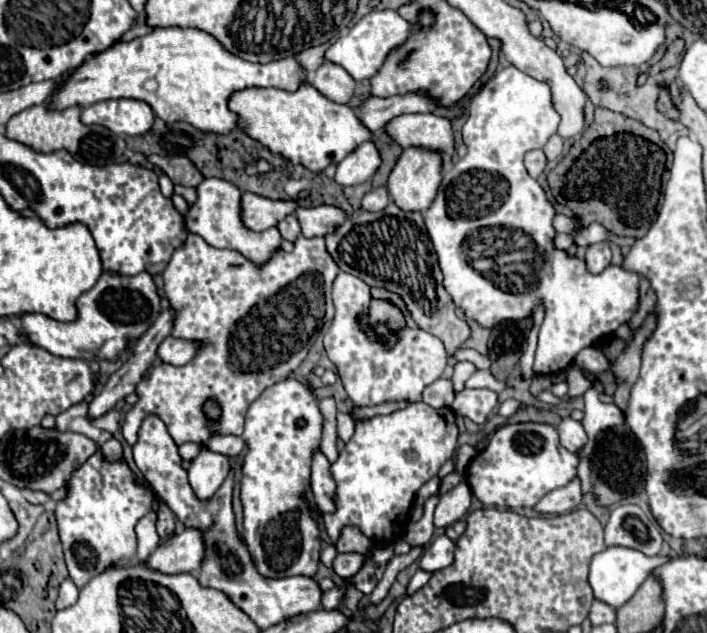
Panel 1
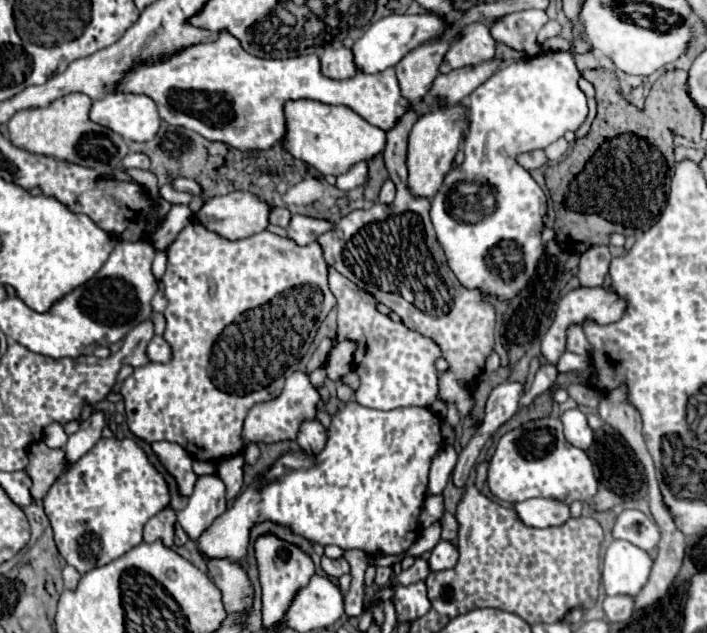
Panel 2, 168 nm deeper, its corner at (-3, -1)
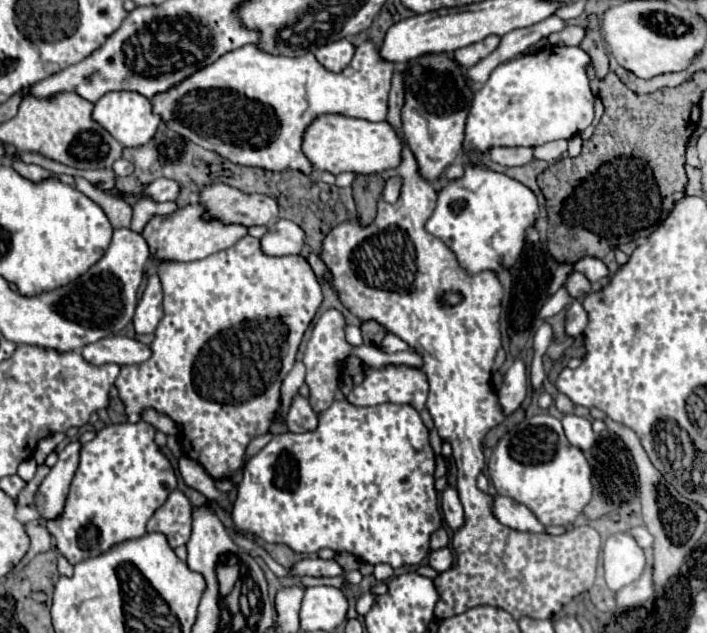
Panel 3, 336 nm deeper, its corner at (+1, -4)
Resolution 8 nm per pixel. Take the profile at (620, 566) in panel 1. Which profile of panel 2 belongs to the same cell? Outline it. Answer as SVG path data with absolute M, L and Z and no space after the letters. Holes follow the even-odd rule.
M614 540L604 554L602 586L608 596L636 596L648 582L652 558L626 540Z

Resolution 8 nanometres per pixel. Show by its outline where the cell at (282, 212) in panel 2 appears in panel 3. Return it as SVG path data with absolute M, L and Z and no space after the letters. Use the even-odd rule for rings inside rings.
M214 183L200 189L204 219L220 219L224 225L268 225L278 219L278 203L266 195L248 195L232 185Z

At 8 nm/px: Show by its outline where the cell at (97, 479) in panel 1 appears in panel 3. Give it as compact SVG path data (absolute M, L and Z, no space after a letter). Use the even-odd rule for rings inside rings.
M144 421L116 423L96 431L96 437L82 445L64 513L46 523L60 553L72 565L96 557L116 543L142 537L148 519L176 489L174 467L154 443L154 433L156 429Z

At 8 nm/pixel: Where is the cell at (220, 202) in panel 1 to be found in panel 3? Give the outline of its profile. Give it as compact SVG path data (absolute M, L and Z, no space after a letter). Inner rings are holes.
M156 179L156 181L150 181L148 185L142 187L142 197L148 197L152 201L174 201L176 195L178 195L180 187L176 181L170 181L170 179Z

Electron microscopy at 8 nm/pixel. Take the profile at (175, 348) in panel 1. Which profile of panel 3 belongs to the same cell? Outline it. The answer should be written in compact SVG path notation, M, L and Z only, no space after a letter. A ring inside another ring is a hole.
M114 335L114 337L104 337L102 341L84 345L82 357L92 365L116 363L122 367L122 365L146 361L150 357L150 347L136 339L130 339L124 335Z

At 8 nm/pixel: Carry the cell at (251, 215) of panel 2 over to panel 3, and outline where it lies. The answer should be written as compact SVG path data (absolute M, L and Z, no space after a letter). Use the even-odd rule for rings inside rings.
M194 203L194 205L188 205L184 209L178 209L172 215L154 217L152 221L160 221L160 223L152 223L144 231L144 239L150 247L150 255L154 257L154 261L162 263L162 261L196 261L196 259L204 259L204 257L208 257L216 251L232 247L240 237L244 237L248 233L248 229L242 227L242 225L224 225L216 219L204 221L202 213L204 213L202 205Z

